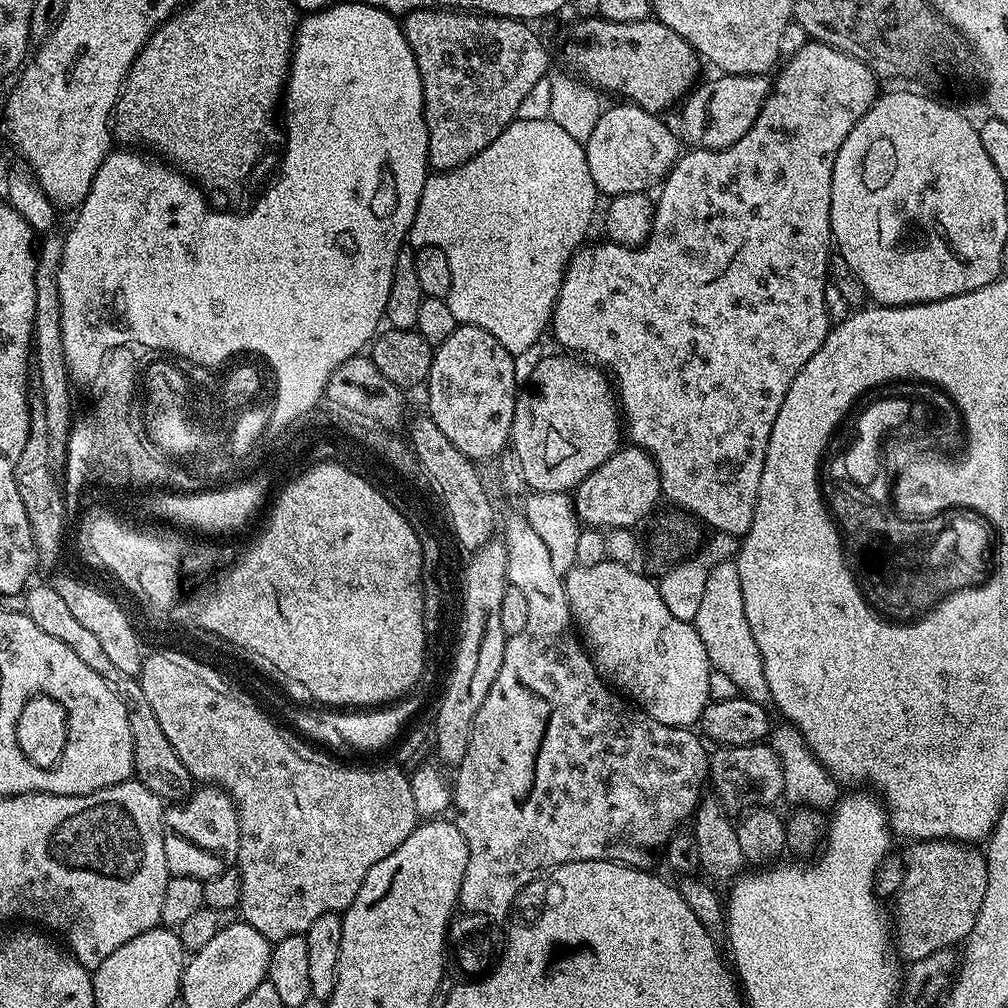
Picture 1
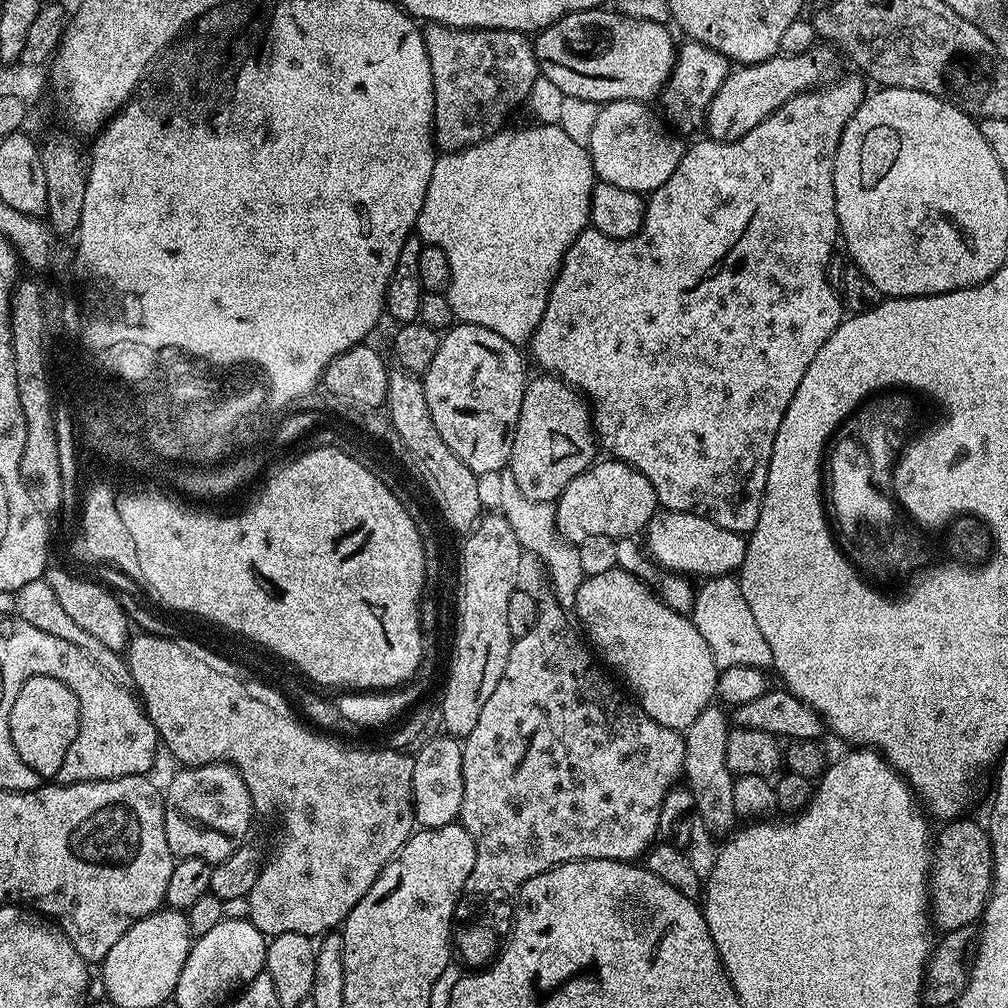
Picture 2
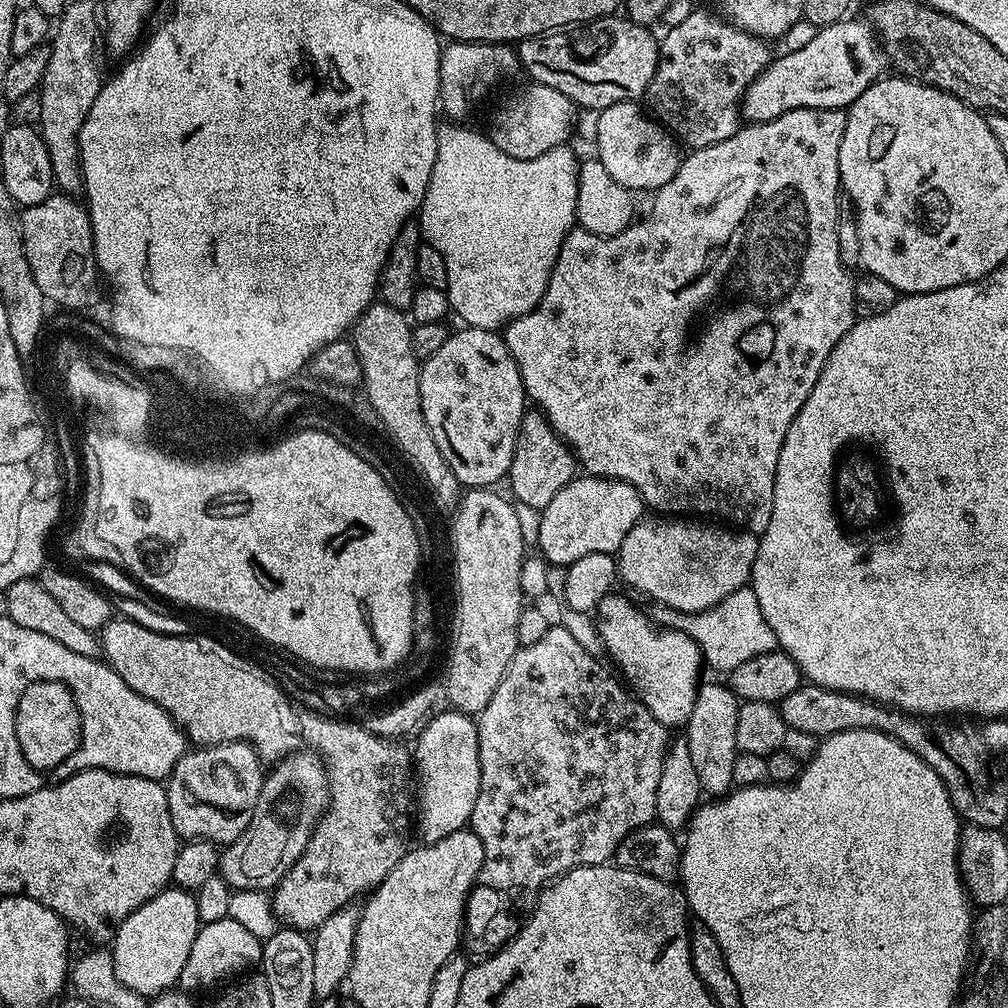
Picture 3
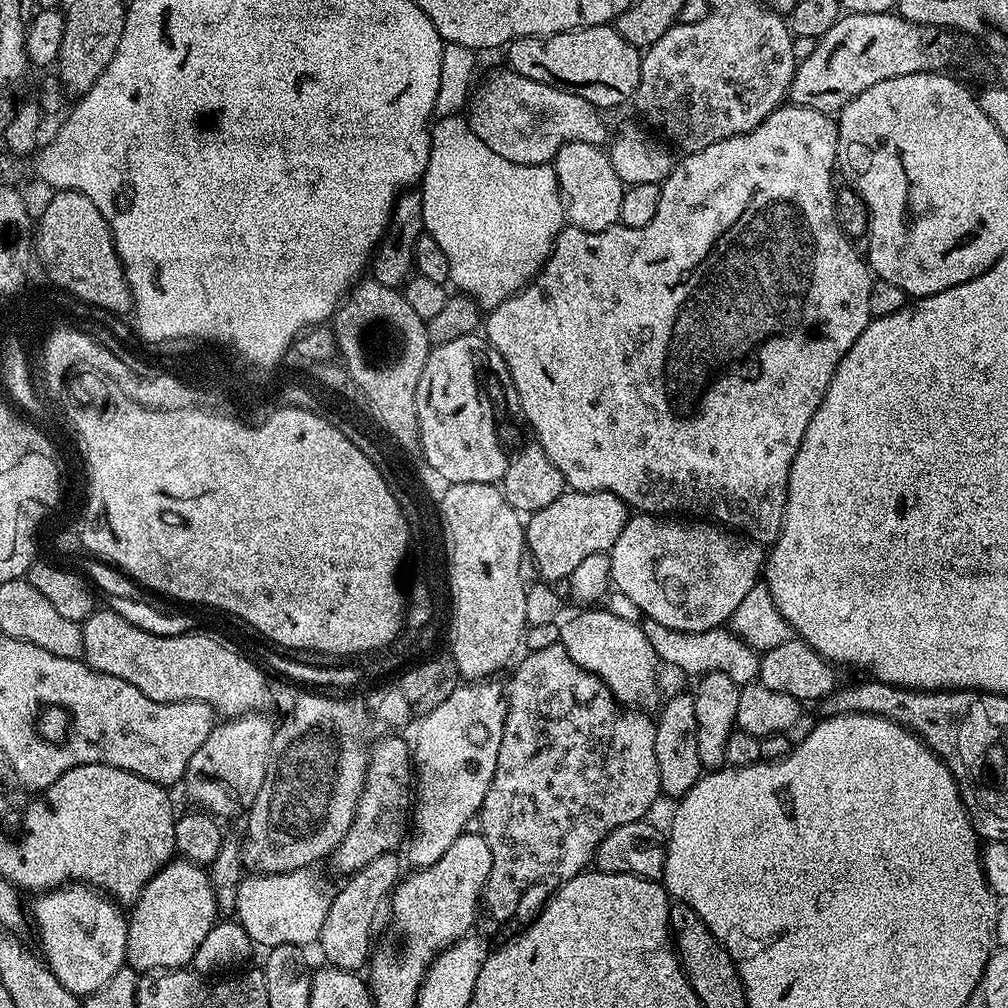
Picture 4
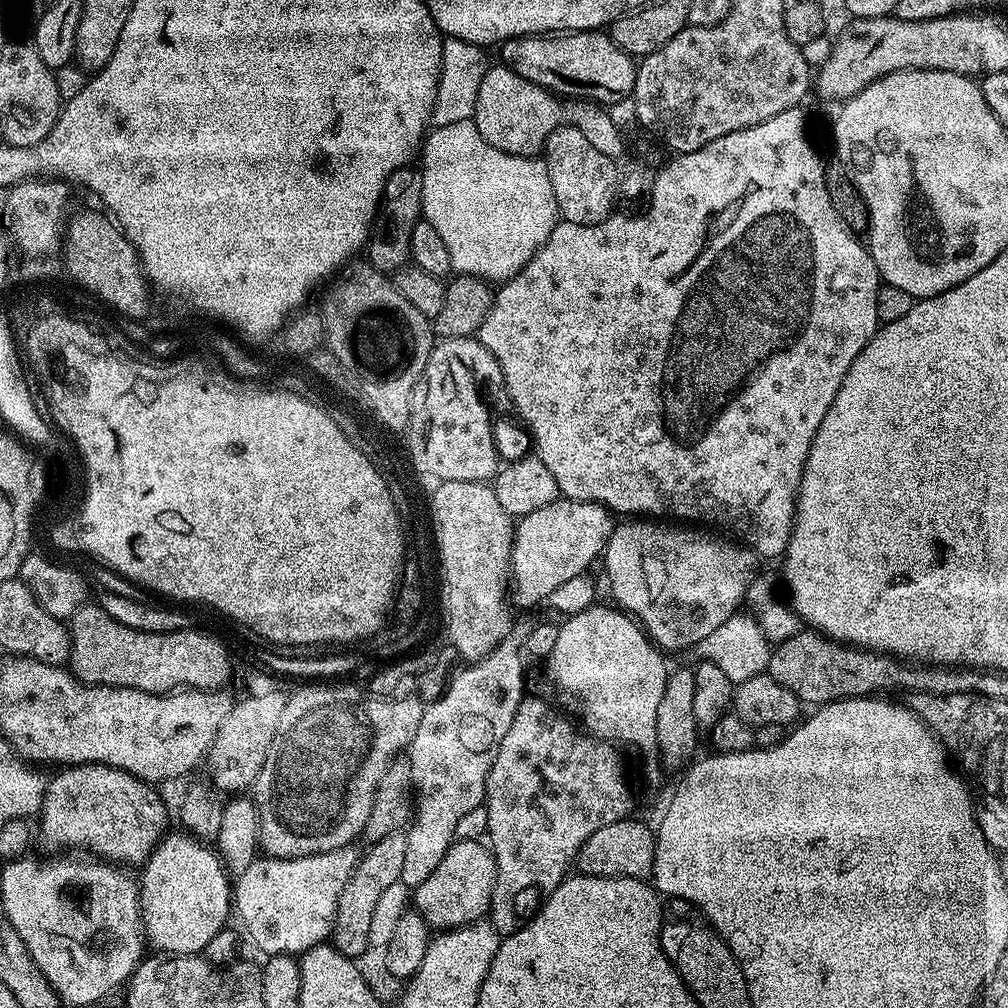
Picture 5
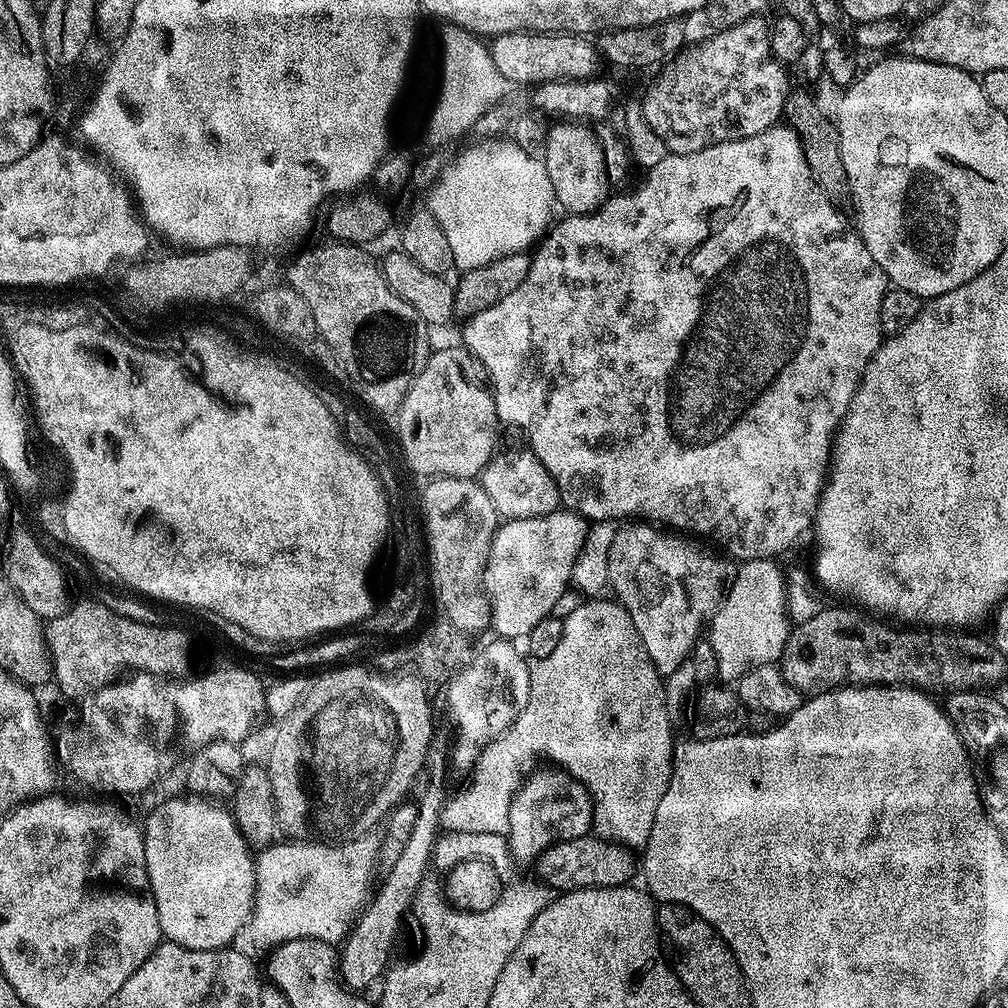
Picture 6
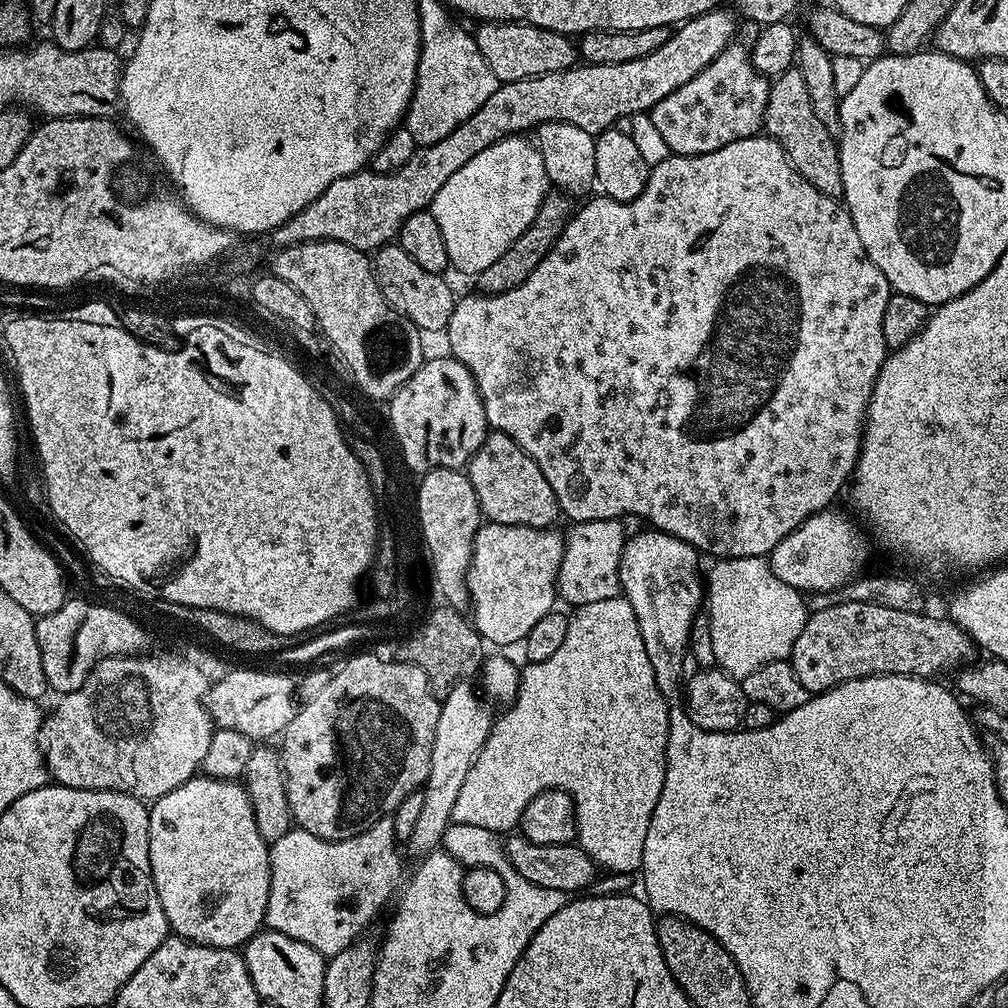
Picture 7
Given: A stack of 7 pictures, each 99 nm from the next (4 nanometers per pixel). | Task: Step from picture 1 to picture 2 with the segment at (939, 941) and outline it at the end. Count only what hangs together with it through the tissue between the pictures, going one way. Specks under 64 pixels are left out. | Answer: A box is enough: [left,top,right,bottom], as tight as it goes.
[930,818,992,933]

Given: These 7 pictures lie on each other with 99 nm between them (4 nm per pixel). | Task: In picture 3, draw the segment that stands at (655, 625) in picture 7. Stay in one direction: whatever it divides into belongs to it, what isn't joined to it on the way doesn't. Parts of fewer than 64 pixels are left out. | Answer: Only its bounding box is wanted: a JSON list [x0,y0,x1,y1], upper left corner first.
[616,516,759,613]

